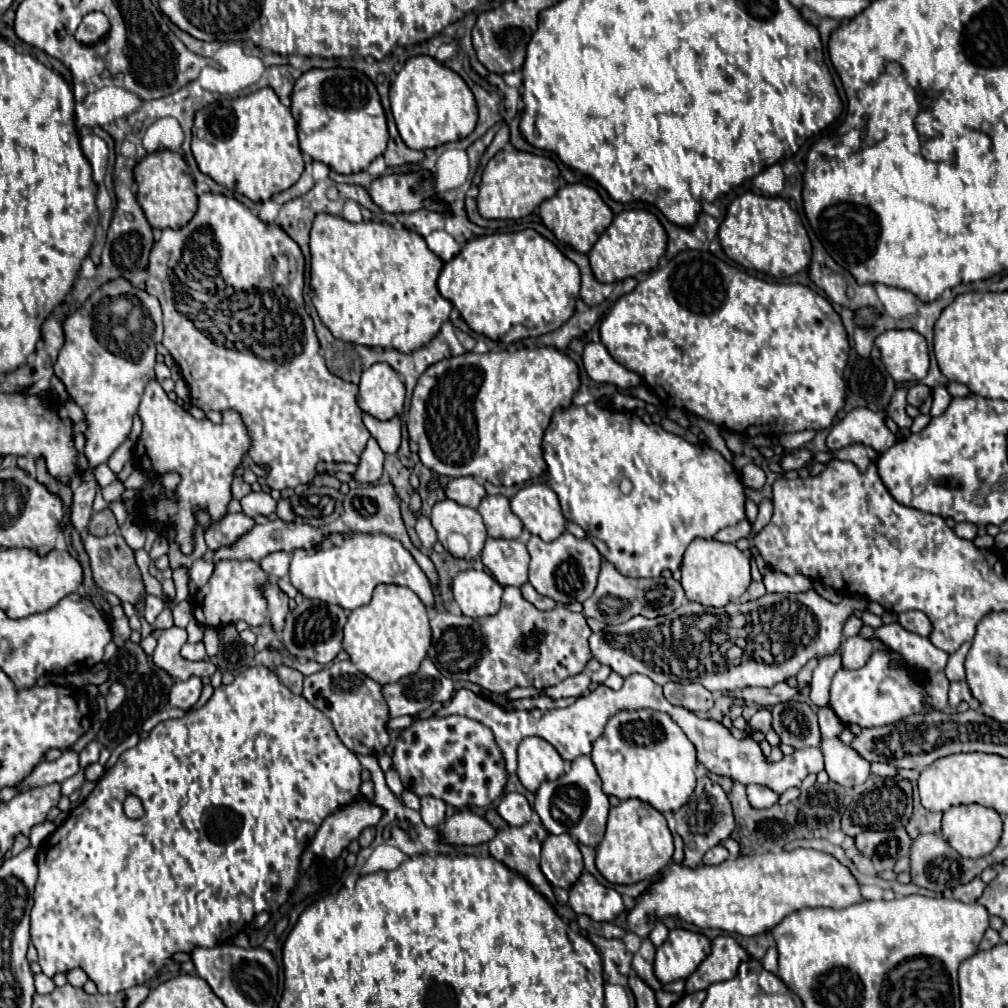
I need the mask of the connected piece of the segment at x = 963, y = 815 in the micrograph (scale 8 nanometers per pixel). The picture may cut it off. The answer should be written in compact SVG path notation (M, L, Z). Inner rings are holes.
M980 804L952 806L944 812L942 836L960 856L982 858L1000 842L1002 818L994 808Z

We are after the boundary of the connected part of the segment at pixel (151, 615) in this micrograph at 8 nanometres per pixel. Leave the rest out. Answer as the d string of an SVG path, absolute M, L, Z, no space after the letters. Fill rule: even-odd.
M146 596L146 620L152 624L156 620L156 616L162 612L164 602L156 596Z

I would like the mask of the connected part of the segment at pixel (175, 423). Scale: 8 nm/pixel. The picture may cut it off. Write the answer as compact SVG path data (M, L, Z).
M152 380L142 396L138 414L142 418L144 430L134 446L134 464L142 468L148 476L176 472L180 474L180 484L172 490L162 488L160 494L144 506L144 524L162 524L174 530L174 542L182 554L192 554L194 532L196 532L196 510L206 510L212 524L228 514L228 504L232 500L232 478L234 470L240 466L242 456L250 448L248 428L240 420L238 412L224 410L222 422L214 424L210 420L196 420L182 406L172 402L162 386Z

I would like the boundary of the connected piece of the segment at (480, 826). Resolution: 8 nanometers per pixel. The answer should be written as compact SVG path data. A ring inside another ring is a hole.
M460 810L444 822L442 836L444 842L452 846L460 846L460 844L478 846L490 842L496 836L496 828L488 820L474 814L472 810Z

